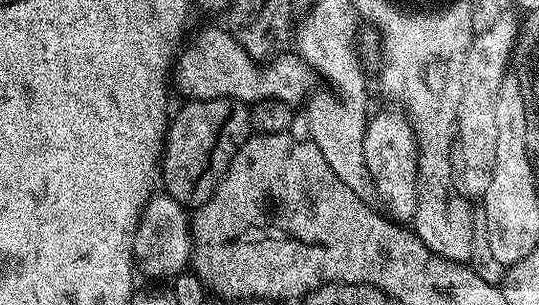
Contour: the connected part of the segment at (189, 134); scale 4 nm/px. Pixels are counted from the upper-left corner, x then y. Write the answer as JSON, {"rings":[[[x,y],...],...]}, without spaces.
{"rings":[[[216,98],[215,100],[190,100],[178,112],[178,117],[169,121],[164,151],[160,161],[160,184],[164,187],[166,195],[174,199],[178,204],[193,210],[208,202],[216,190],[218,181],[221,180],[223,172],[232,162],[234,155],[246,139],[252,135],[250,127],[250,110],[240,100],[229,100],[228,98]]]}

